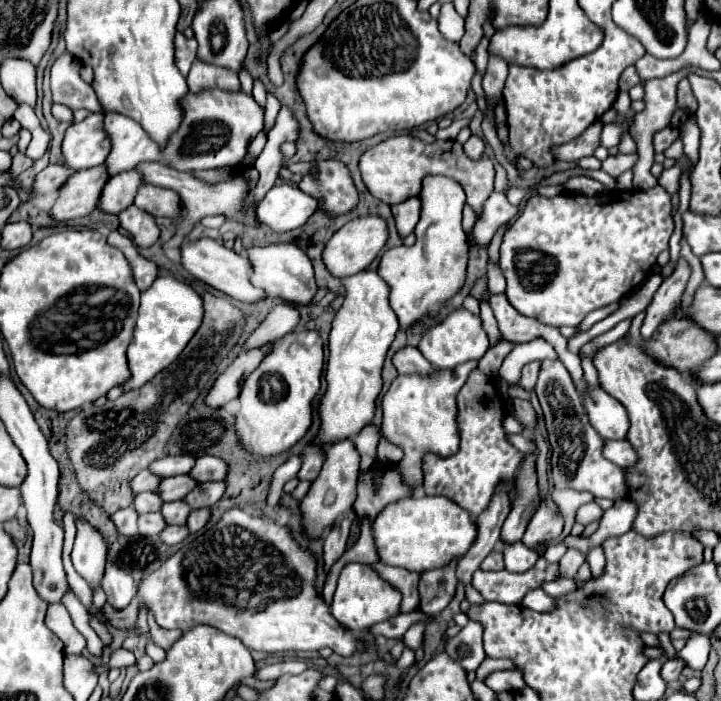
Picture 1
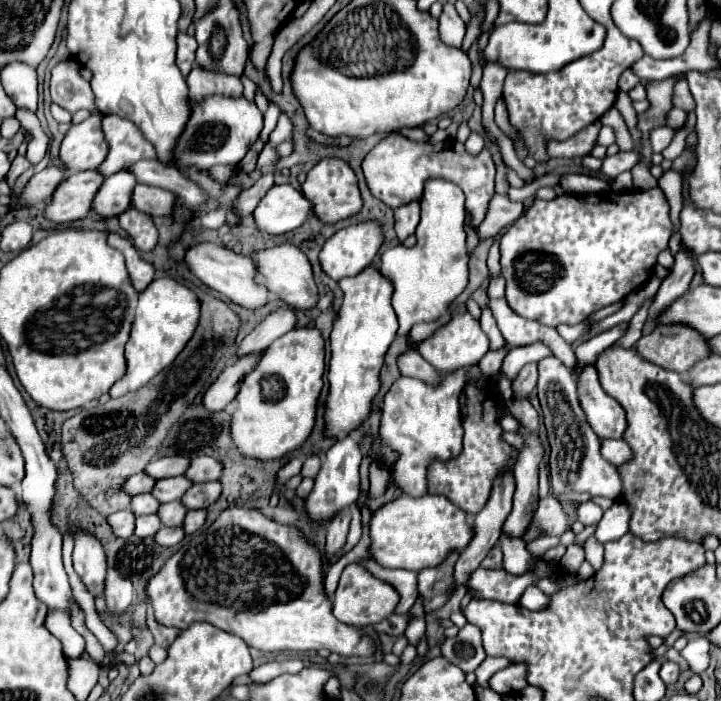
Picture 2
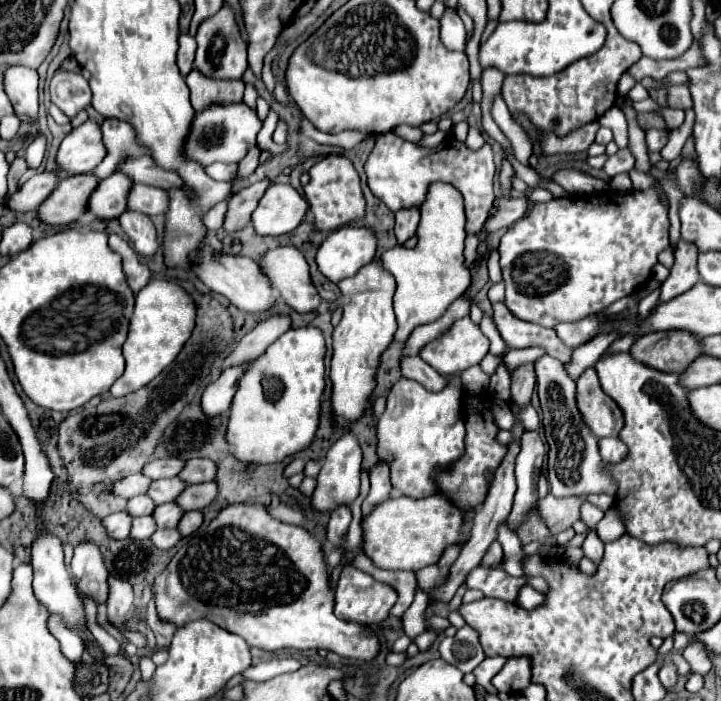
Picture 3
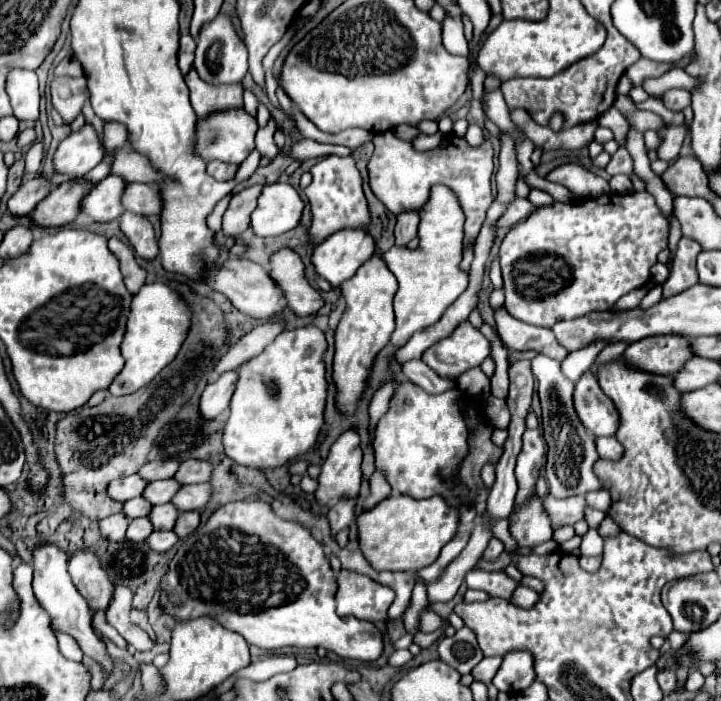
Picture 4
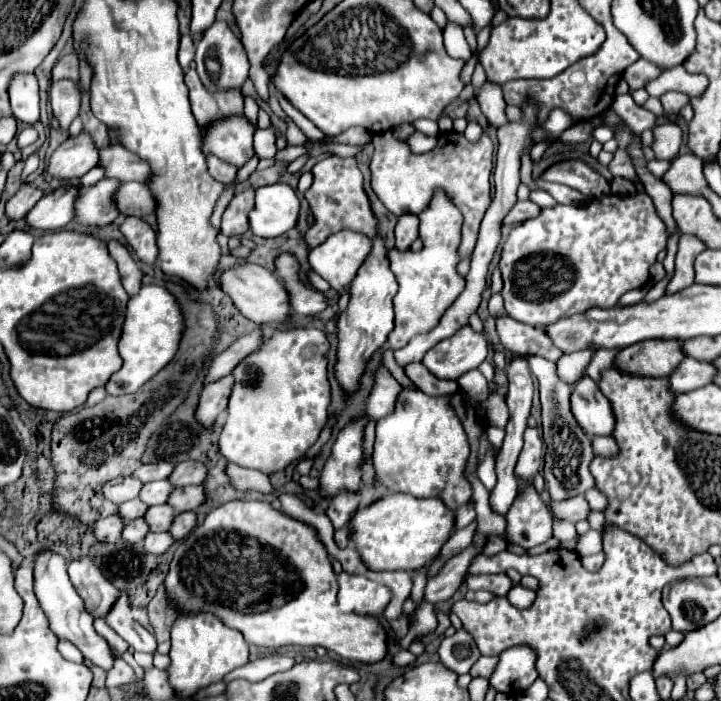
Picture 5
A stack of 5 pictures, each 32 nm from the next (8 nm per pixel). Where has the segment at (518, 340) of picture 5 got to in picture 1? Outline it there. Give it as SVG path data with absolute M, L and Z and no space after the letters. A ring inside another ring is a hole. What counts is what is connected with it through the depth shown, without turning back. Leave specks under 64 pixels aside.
M490 296L490 306L494 310L494 316L498 320L498 328L504 336L504 340L512 342L512 344L524 344L524 342L532 342L536 338L544 338L548 344L552 344L552 348L558 354L558 360L568 368L568 372L572 374L572 380L576 380L576 388L582 394L584 392L584 380L582 380L582 368L580 368L580 358L578 354L568 352L568 342L564 340L564 336L560 336L558 328L554 326L544 326L538 320L520 316L506 300L506 296Z

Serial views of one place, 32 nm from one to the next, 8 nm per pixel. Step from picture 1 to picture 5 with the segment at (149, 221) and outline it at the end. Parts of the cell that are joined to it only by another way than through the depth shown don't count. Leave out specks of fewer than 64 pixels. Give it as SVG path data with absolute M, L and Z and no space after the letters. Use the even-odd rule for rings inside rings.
M128 216L122 224L120 230L126 238L126 242L132 246L136 252L138 260L144 264L154 264L158 258L158 246L156 246L156 234L154 230L140 218Z

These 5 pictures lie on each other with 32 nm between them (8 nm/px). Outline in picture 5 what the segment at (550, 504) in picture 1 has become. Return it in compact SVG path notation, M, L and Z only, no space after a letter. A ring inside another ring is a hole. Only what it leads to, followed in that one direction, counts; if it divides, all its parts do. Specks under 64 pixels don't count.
M576 496L576 498L562 500L562 502L552 502L552 512L558 518L564 518L564 520L570 520L570 522L576 524L576 522L588 518L590 506L588 506L584 496Z

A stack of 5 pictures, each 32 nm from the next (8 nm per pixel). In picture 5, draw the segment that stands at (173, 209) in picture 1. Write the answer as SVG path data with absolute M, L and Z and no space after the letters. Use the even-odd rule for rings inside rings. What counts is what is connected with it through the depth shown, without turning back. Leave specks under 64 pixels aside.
M124 182L114 194L114 202L122 216L146 216L154 212L154 200L142 182Z

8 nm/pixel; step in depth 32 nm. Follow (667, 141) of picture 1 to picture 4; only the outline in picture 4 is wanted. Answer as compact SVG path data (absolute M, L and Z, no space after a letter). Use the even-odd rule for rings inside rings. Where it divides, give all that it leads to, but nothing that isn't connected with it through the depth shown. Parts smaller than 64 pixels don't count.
M646 130L643 133L644 142L646 142L646 148L648 148L648 156L650 156L650 160L654 160L656 156L656 146L658 146L658 134L656 134L656 130Z

